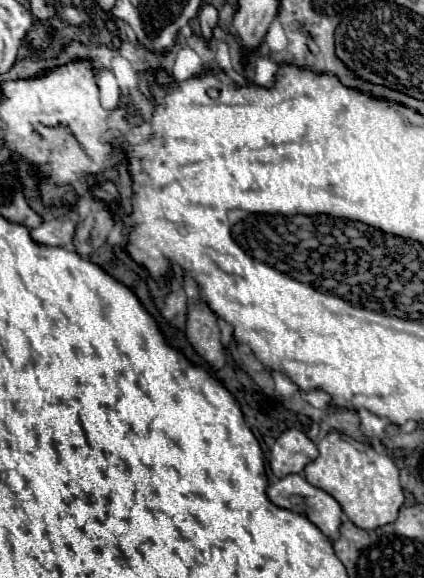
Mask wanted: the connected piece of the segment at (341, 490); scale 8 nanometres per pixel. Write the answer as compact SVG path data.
M340 432L326 434L316 446L320 456L304 468L304 476L312 486L334 496L340 502L344 514L354 520L358 528L370 530L396 520L404 502L404 494L400 486L400 472L390 456L380 454L370 444L358 442Z

